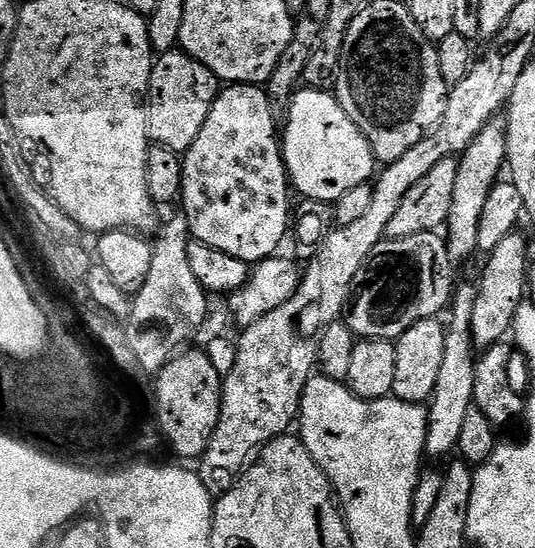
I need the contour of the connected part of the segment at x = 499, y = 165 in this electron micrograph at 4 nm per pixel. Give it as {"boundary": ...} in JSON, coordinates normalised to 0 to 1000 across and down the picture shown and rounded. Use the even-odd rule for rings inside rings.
{"boundary":[[[927,217],[912,224],[877,261],[877,268],[858,286],[854,336],[847,339],[847,378],[839,378],[836,409],[832,412],[832,438],[839,473],[847,480],[873,476],[880,467],[895,462],[892,451],[892,420],[899,409],[899,383],[907,378],[907,363],[914,363],[914,349],[935,328],[948,299],[948,224],[946,219]]]}

